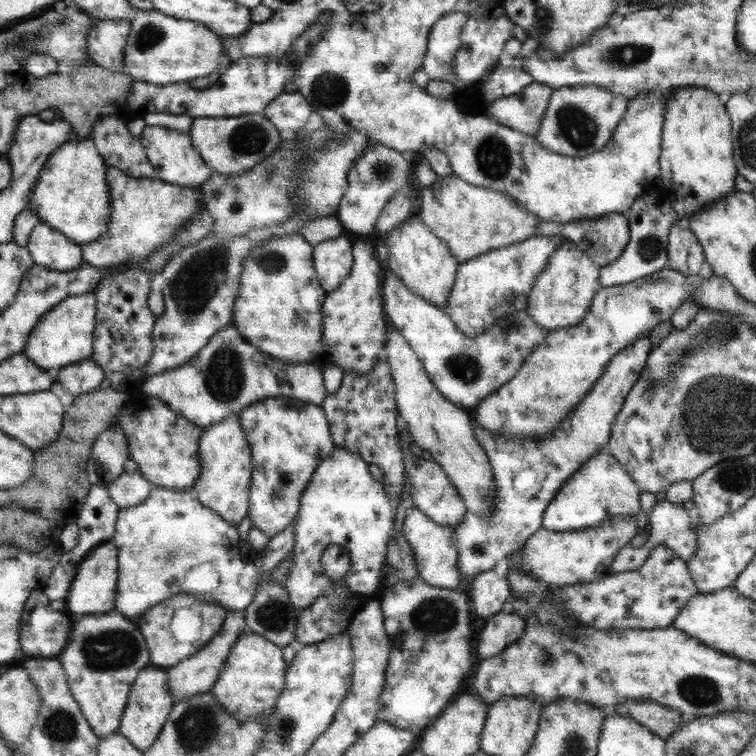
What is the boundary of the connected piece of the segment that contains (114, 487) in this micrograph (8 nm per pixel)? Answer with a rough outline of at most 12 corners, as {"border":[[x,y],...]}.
{"border":[[136,471],[108,483],[121,509],[140,505],[152,486]]}

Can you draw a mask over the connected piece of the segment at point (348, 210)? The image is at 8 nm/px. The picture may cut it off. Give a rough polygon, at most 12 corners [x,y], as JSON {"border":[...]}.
{"border":[[382,144],[346,174],[336,212],[370,236],[386,203],[407,191],[413,156]]}

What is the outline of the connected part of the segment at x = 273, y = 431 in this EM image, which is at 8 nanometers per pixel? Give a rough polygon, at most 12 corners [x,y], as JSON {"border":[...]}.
{"border":[[267,397],[238,414],[248,518],[286,530],[333,443],[321,406]]}

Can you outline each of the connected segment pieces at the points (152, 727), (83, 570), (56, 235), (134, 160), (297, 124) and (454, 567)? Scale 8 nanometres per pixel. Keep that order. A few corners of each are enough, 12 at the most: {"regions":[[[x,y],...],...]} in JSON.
{"regions":[[[166,668],[133,682],[117,733],[138,750],[160,735],[173,698]],[[107,541],[78,566],[73,618],[115,608],[118,550]],[[44,224],[25,248],[34,263],[72,272],[80,245]],[[108,115],[91,141],[106,165],[136,178],[154,177],[127,119]],[[282,91],[265,117],[281,141],[295,140],[313,107],[298,92]],[[414,507],[402,533],[418,576],[456,590],[463,581],[453,528]]]}

